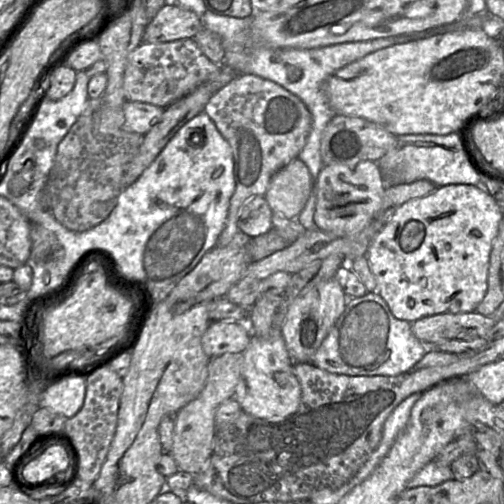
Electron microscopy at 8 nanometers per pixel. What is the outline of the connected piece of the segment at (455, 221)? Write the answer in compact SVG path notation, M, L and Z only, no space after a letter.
M451 184L437 187L432 193L411 199L399 206L387 224L375 236L367 251L367 259L370 270L377 282L377 293L385 300L391 313L397 319L413 323L423 317L441 313L464 313L474 312L479 303L485 297L488 290L488 271L490 265L490 254L494 239L499 230L503 212L497 201L489 194L485 193L476 186L467 184Z

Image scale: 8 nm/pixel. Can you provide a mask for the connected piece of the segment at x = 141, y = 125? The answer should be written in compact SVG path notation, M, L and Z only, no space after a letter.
M126 101L123 112L125 129L144 135L161 120L164 108L150 103Z

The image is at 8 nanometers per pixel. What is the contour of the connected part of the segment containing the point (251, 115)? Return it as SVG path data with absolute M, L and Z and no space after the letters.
M238 73L226 85L213 94L204 110L215 123L233 151L235 190L230 199L224 228L218 238L218 246L230 244L240 233L237 221L242 206L254 196L264 196L273 175L304 148L312 128L312 116L303 101L279 84L254 74Z

